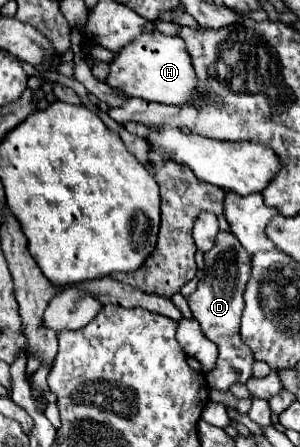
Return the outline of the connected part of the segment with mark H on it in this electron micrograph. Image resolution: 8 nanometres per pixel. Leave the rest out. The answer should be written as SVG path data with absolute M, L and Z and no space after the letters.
M142 32L130 44L126 44L120 50L118 58L110 64L106 84L126 92L128 98L142 98L148 102L178 106L194 98L196 76L182 38L164 36L160 32Z

